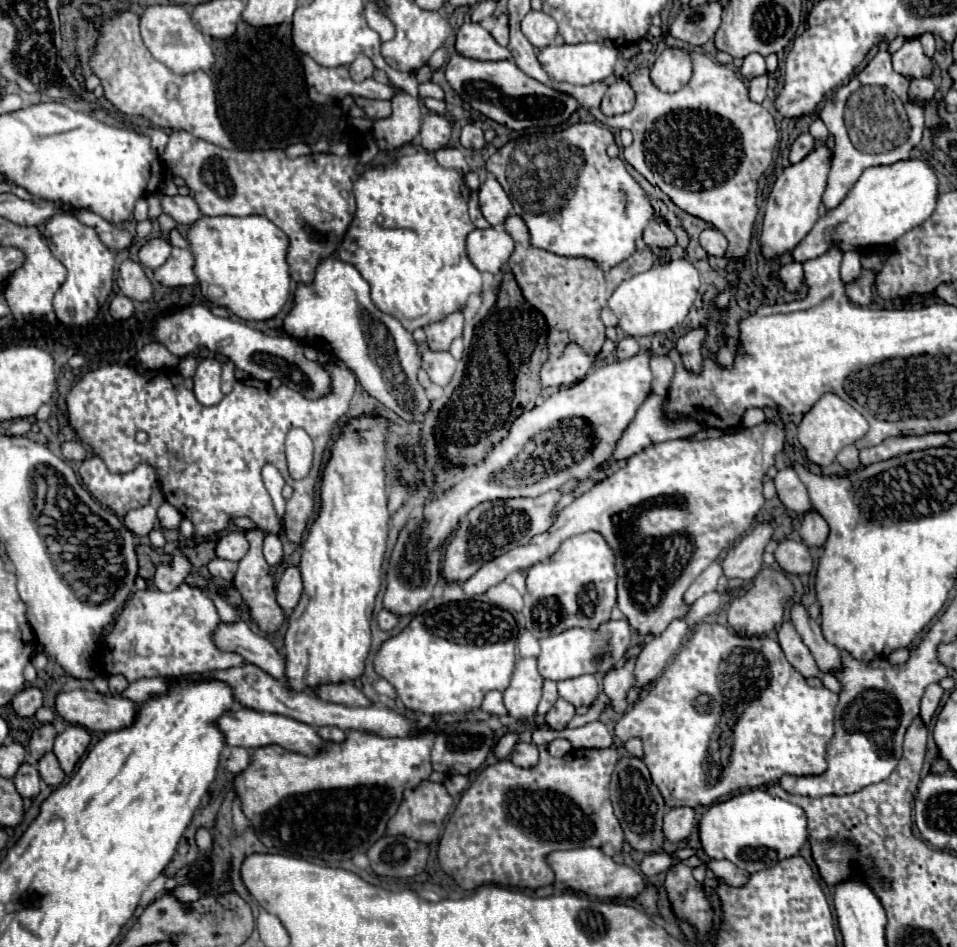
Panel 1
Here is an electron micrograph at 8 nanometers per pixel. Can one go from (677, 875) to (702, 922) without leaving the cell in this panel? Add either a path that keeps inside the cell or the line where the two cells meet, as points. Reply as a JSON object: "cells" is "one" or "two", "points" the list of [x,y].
{"cells":"one","points":[[682,910]]}

